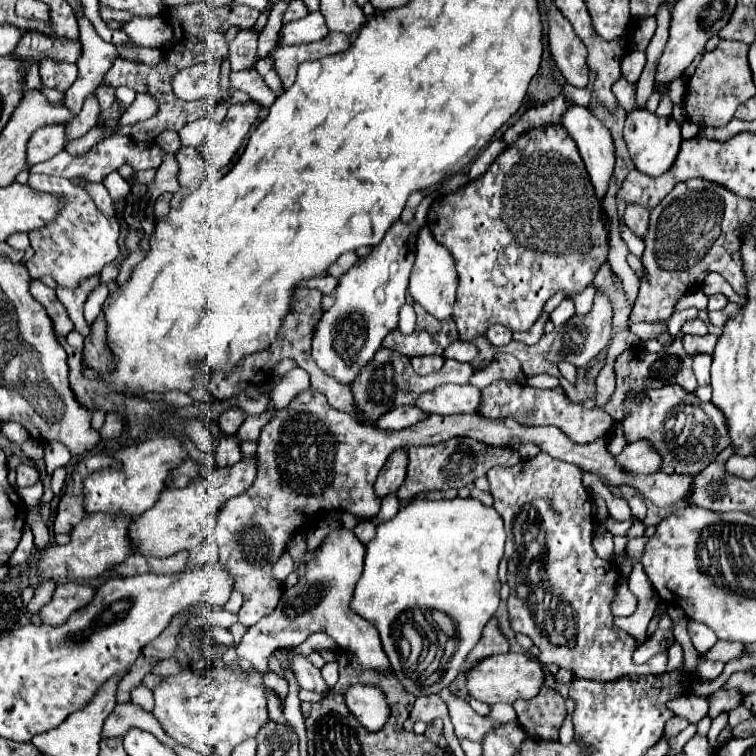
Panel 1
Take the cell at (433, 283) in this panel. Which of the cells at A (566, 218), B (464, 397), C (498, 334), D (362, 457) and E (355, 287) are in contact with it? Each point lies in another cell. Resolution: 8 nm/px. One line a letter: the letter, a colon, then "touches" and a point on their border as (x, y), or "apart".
A: touches (453, 262)
B: apart
C: apart
D: apart
E: touches (414, 257)

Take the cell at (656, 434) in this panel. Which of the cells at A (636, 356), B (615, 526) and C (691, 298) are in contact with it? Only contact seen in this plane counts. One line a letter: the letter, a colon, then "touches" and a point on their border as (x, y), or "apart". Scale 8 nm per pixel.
A: touches (667, 384)
B: apart
C: apart

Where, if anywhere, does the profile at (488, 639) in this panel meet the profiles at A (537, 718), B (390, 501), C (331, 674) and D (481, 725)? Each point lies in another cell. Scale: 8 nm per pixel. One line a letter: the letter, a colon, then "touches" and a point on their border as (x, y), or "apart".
A: apart
B: apart
C: apart
D: apart

